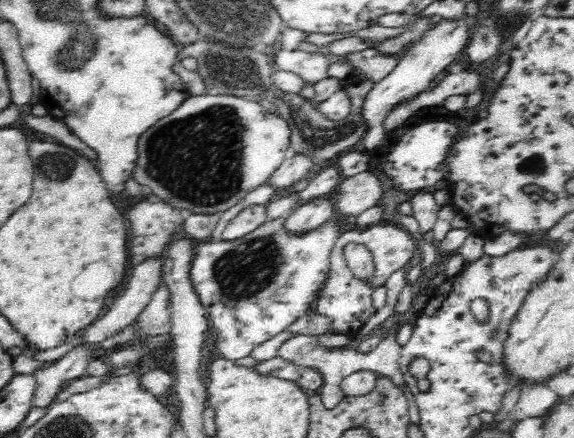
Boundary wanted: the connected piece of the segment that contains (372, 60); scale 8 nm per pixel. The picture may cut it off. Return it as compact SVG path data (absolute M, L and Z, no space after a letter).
M370 45L362 52L353 52L343 57L337 57L331 53L327 54L329 61L337 59L347 59L354 66L354 76L341 82L343 87L347 87L358 81L374 80L379 82L385 79L397 66L397 56L386 56L375 49L375 45Z

